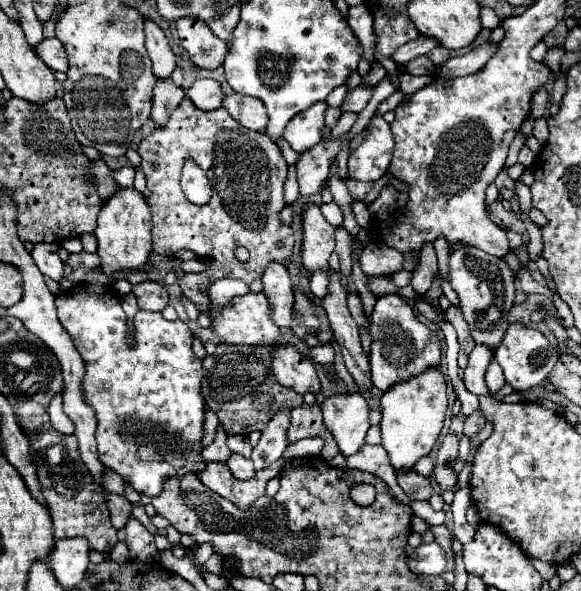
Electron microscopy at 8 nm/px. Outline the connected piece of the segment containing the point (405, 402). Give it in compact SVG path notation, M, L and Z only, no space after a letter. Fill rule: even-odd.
M428 369L402 385L392 385L380 399L382 403L382 447L388 451L392 467L412 469L414 463L428 455L442 431L448 395L446 395L446 379L440 369Z

